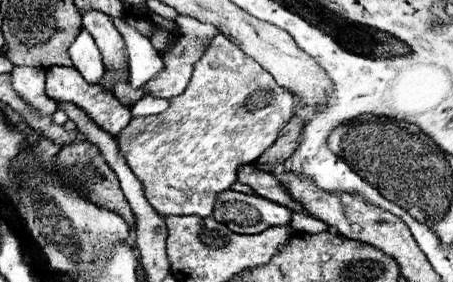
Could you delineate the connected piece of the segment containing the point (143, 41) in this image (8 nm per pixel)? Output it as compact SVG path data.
M123 17L113 19L117 29L121 31L125 43L127 43L127 53L129 53L129 83L133 87L141 87L141 81L147 77L155 77L157 69L163 67L163 59L159 51L151 45L147 37L139 37L139 33L127 25Z

